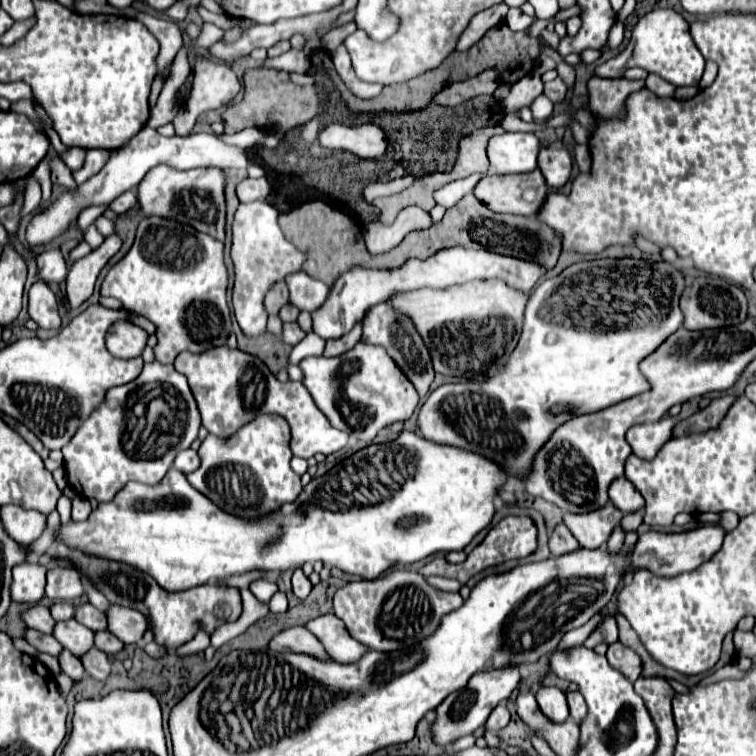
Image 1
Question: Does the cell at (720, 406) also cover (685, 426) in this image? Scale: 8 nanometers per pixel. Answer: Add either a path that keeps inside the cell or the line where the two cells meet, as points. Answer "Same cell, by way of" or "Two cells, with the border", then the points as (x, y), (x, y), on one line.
Same cell, by way of (702, 415)

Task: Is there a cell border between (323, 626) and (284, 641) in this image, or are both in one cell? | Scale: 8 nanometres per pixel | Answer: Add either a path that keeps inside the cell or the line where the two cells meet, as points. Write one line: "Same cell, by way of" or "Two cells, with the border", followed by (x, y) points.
Two cells, with the border (306, 626), (321, 641), (321, 644), (323, 644), (325, 650), (327, 650), (327, 652), (329, 653), (329, 656), (332, 656), (332, 661)

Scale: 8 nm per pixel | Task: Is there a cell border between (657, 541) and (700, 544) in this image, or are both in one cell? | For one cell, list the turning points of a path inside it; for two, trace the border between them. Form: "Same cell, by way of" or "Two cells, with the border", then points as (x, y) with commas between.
Same cell, by way of (680, 544), (690, 548)

